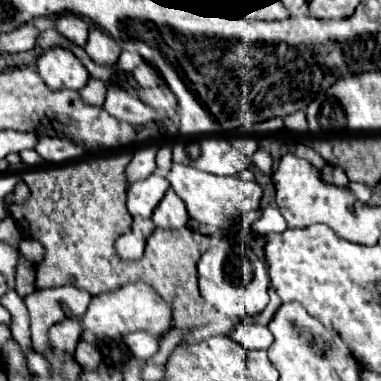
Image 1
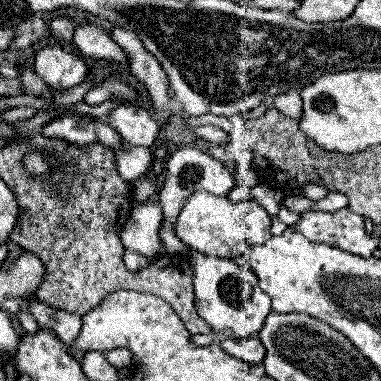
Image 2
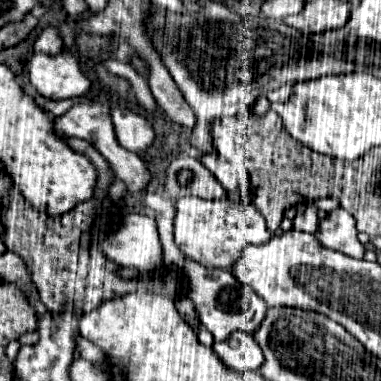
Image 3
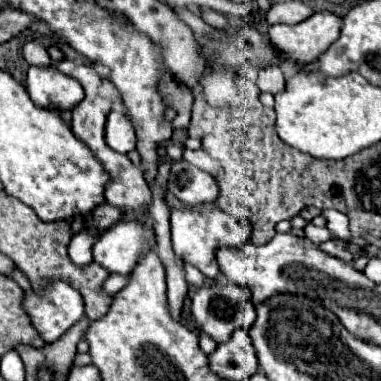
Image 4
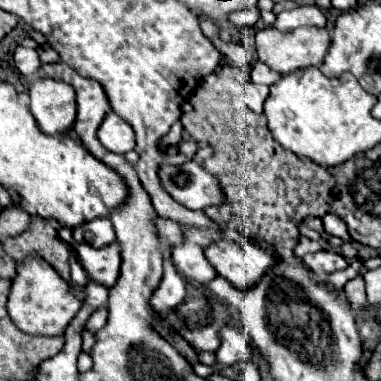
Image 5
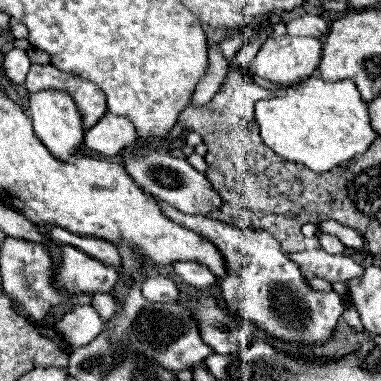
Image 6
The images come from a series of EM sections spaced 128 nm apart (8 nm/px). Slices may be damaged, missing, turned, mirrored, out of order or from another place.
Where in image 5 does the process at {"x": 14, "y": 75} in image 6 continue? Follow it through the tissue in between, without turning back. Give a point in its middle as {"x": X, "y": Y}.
{"x": 27, "y": 63}

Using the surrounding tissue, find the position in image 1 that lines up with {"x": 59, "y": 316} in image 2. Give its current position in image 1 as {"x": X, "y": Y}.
{"x": 58, "y": 302}

